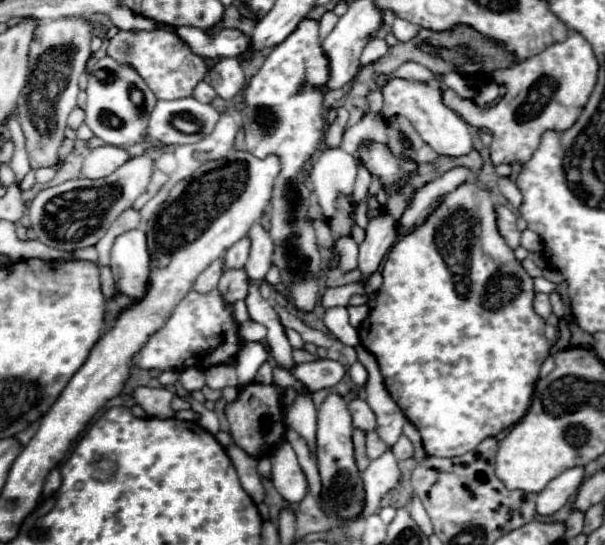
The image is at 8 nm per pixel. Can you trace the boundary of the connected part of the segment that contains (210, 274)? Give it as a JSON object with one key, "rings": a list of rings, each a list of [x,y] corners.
{"rings":[[[222,258],[214,260],[194,282],[194,290],[196,292],[210,292],[212,288],[216,288],[218,278],[222,276]]]}

